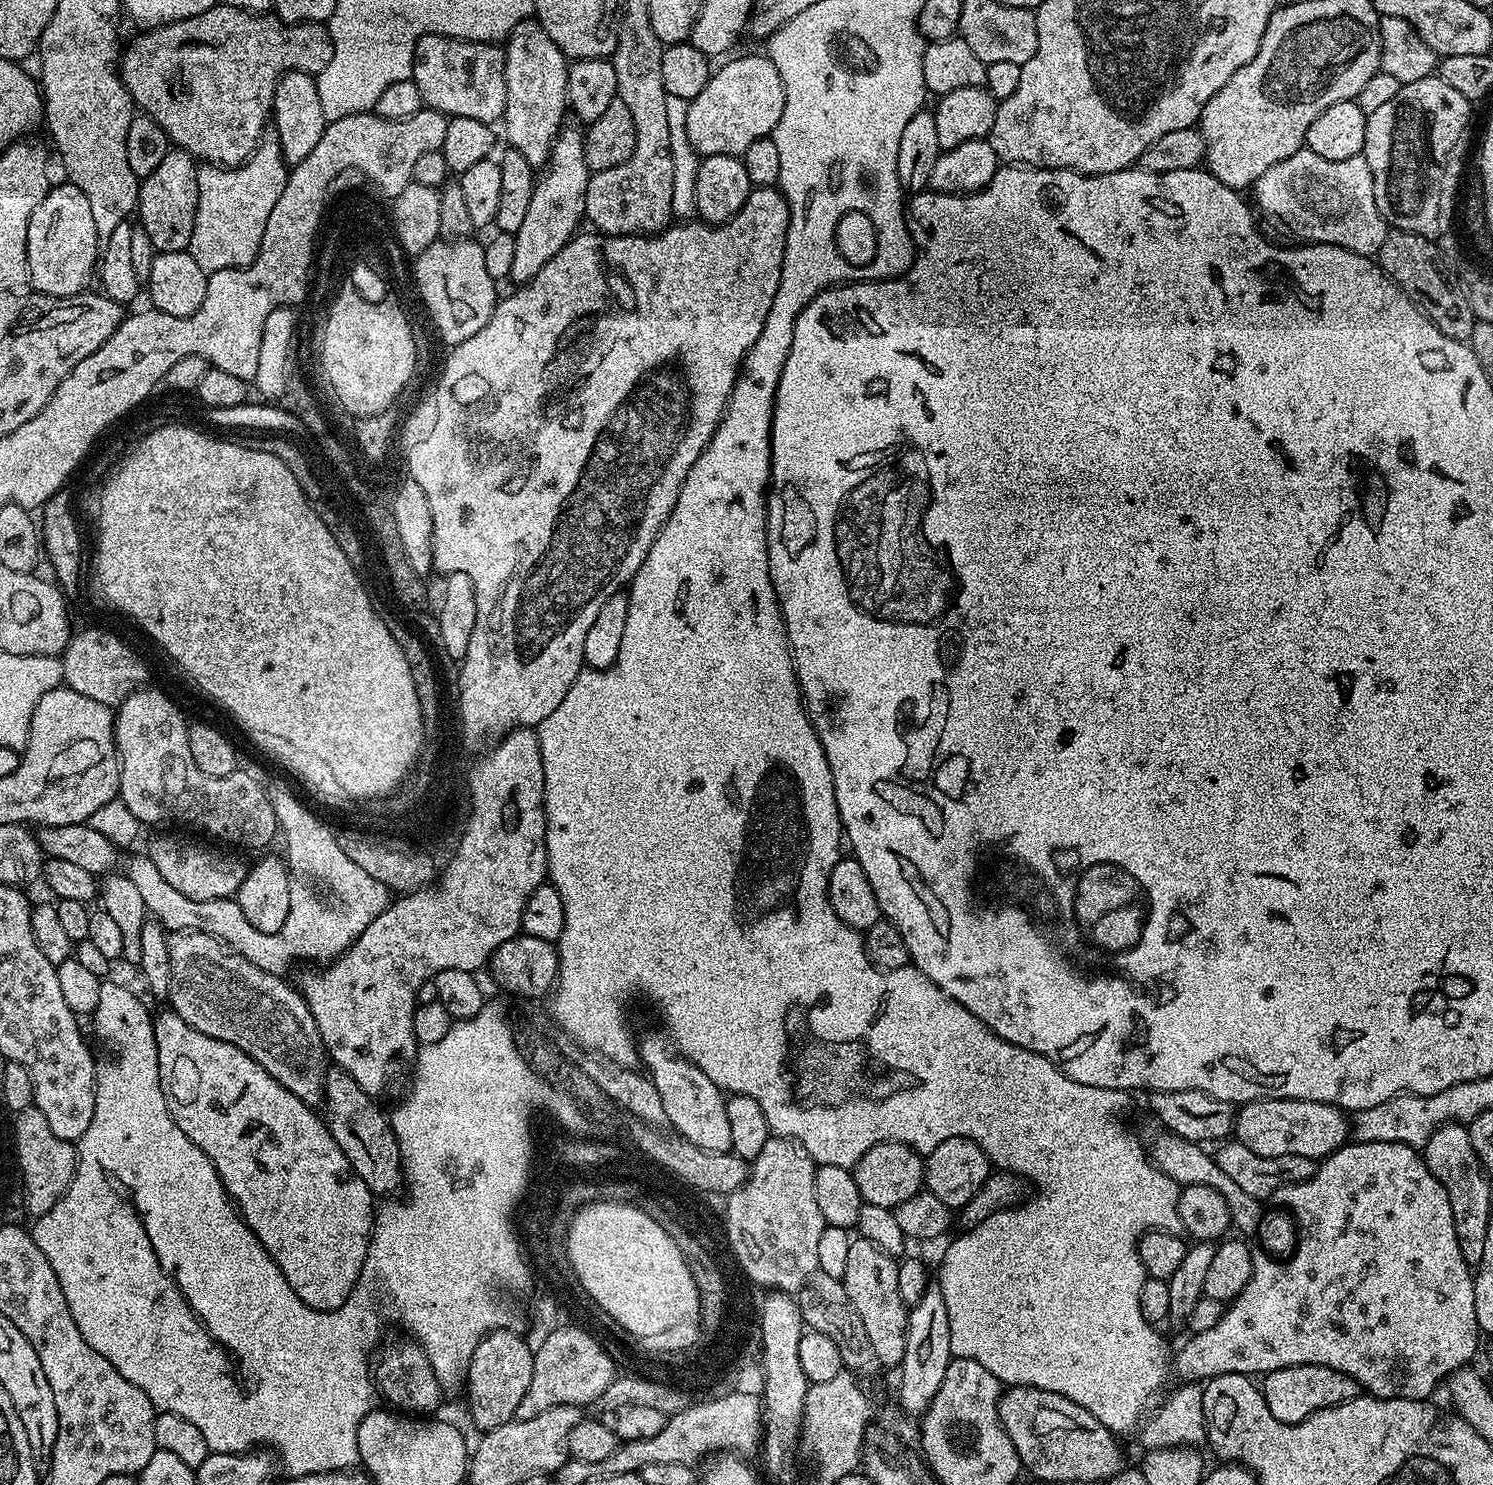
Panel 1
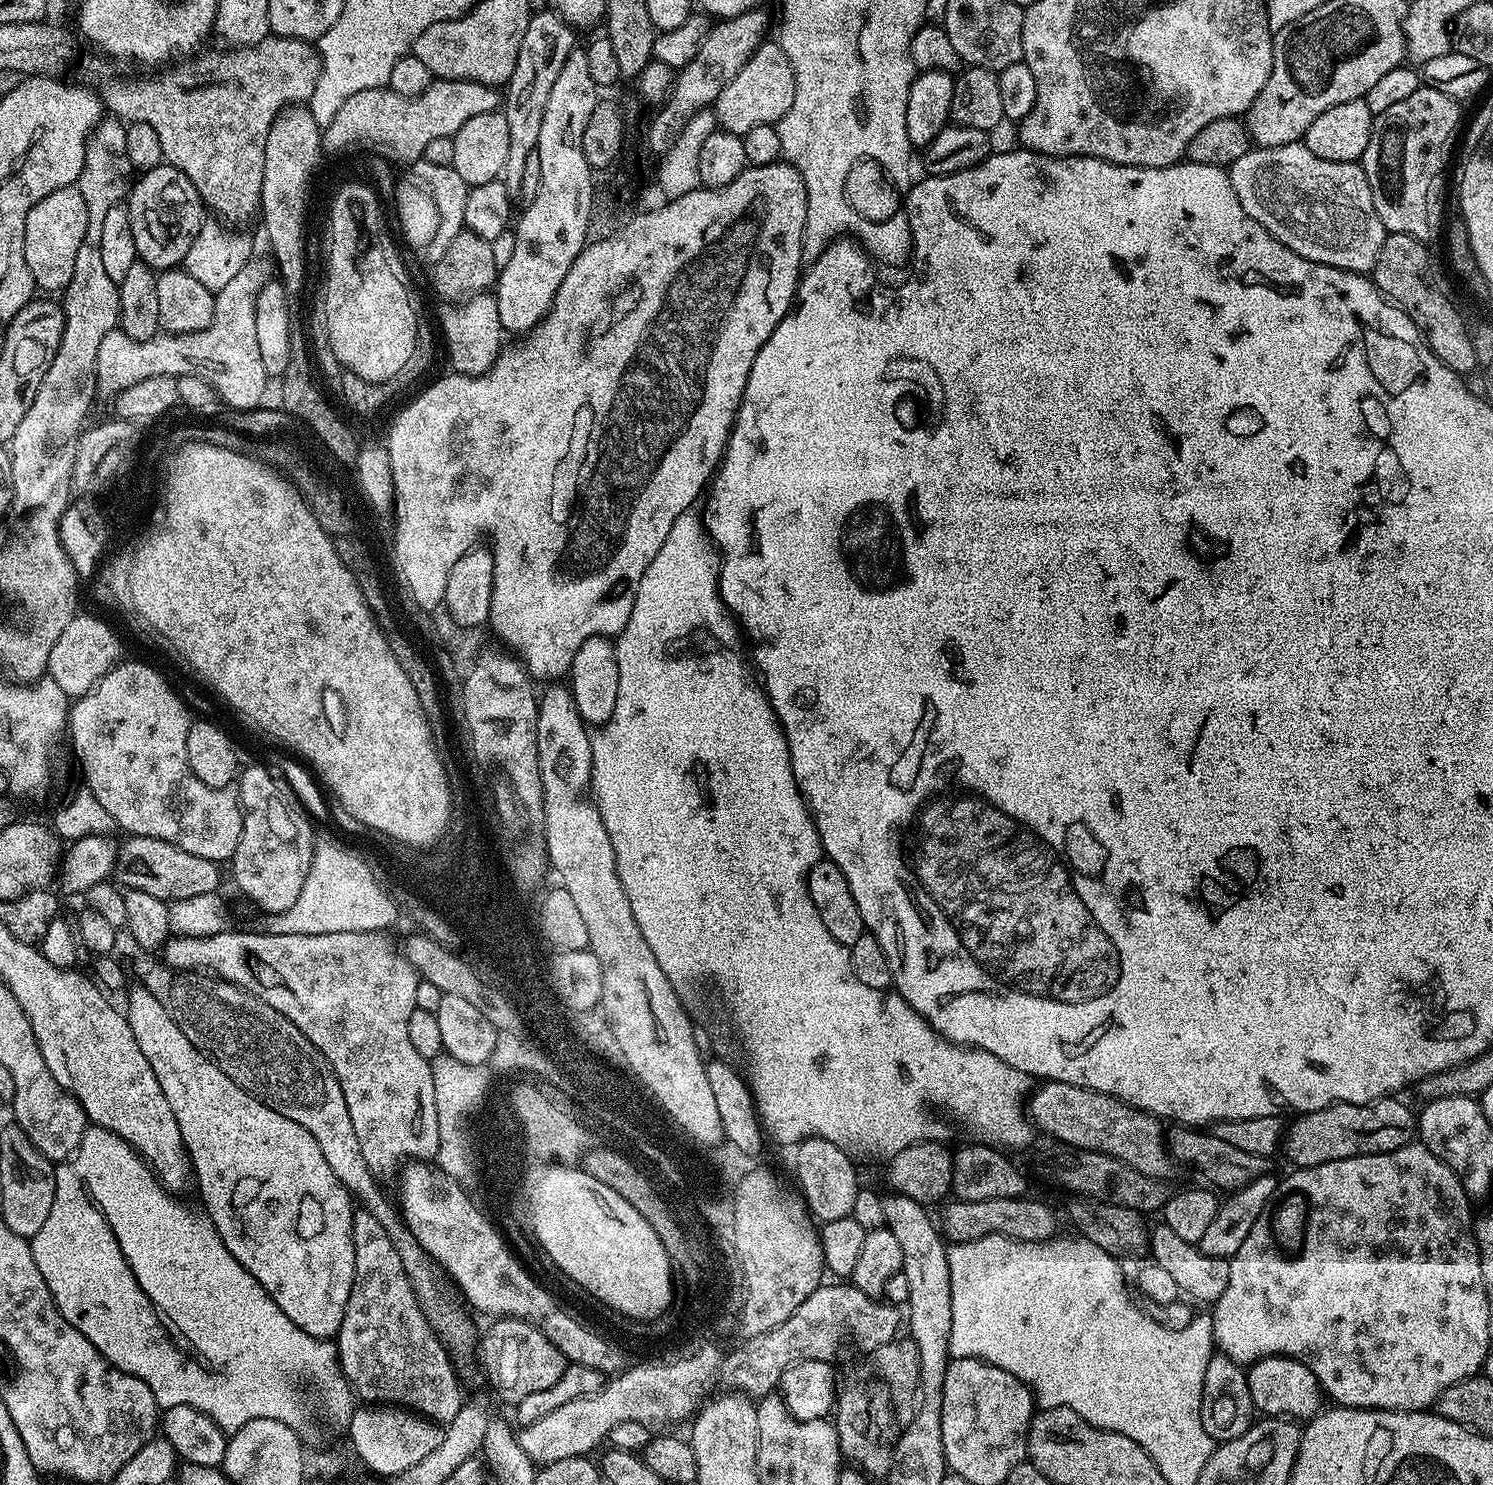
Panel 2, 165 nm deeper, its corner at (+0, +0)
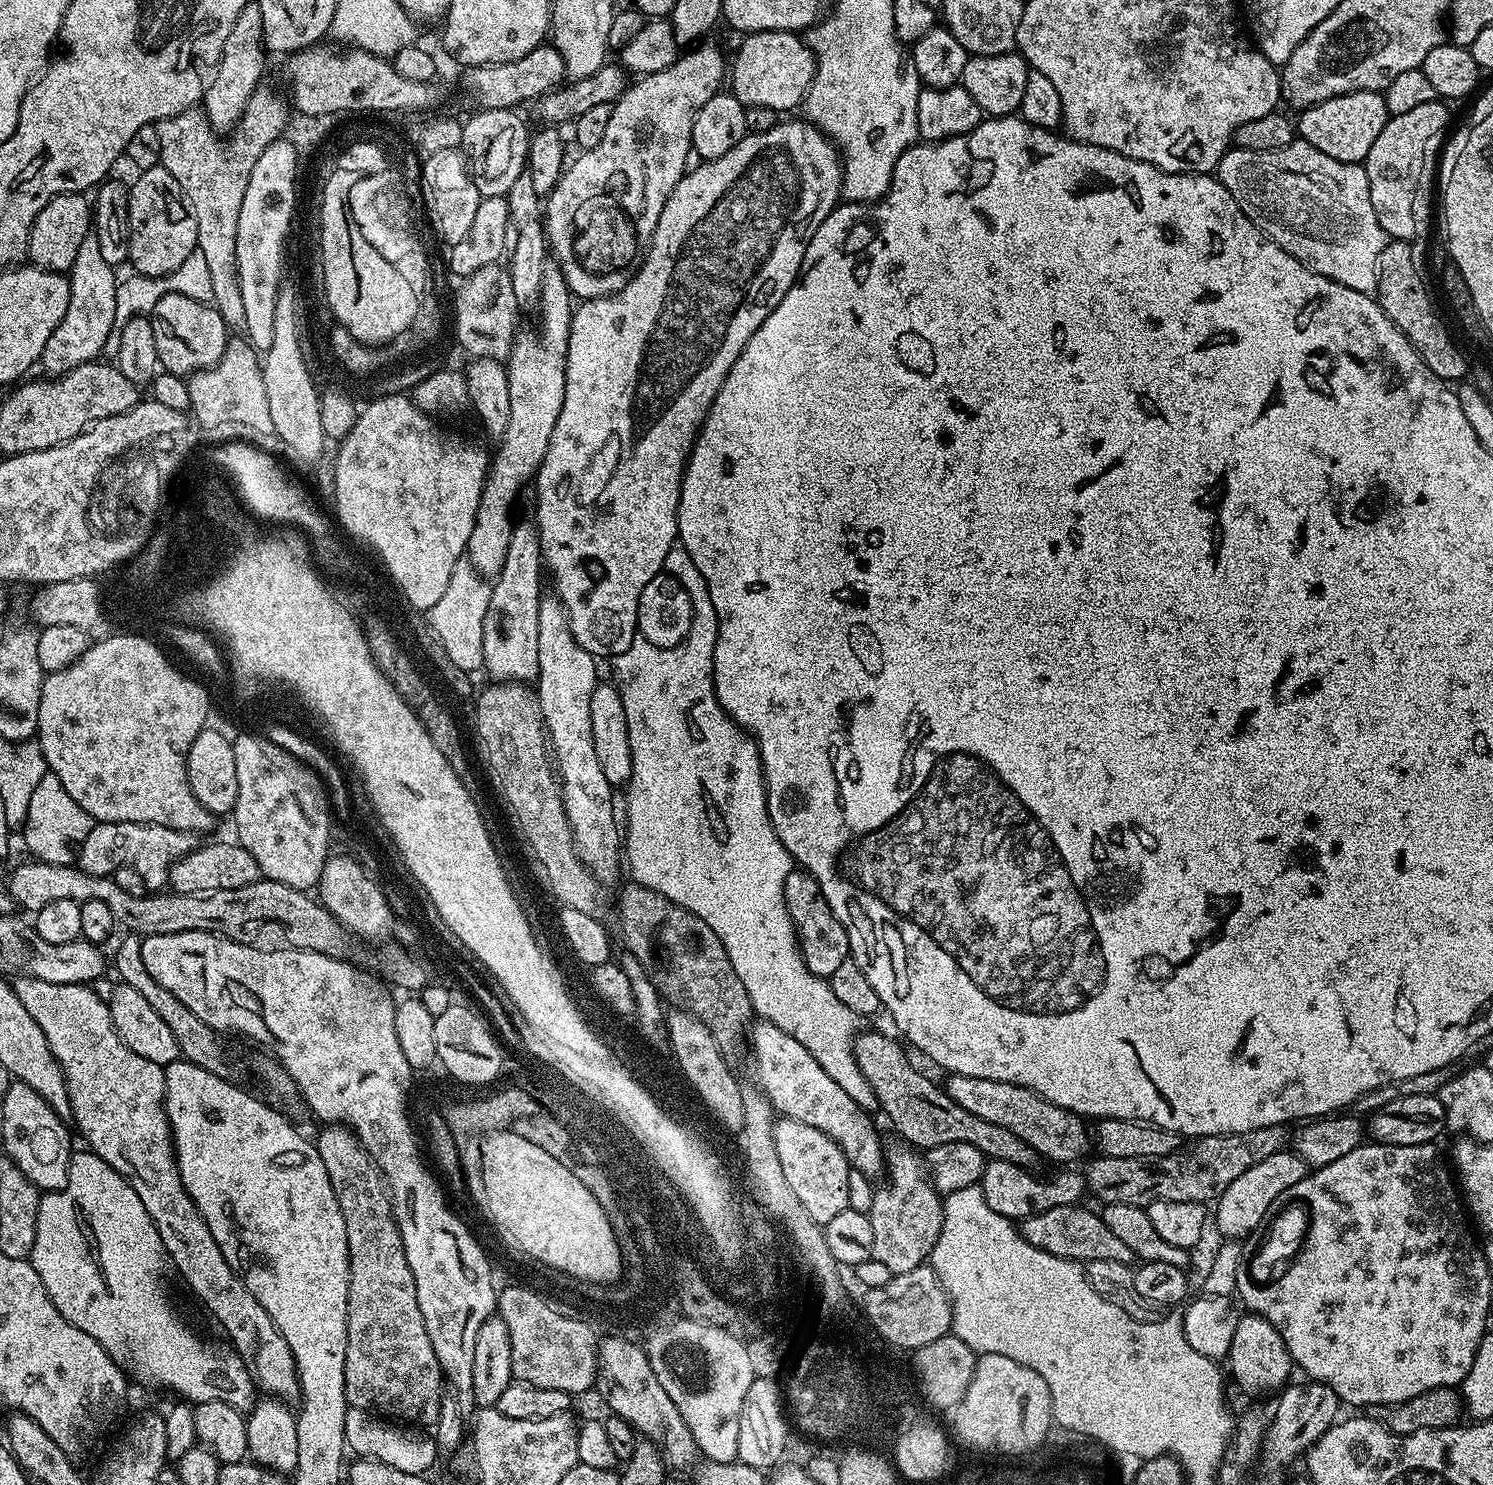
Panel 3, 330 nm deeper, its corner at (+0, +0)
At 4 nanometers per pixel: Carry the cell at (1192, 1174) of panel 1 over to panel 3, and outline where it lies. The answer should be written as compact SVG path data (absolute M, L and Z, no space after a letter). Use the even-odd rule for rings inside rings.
M955 1074L947 1077L942 1087L958 1106L966 1106L970 1114L978 1114L978 1118L986 1118L986 1122L994 1122L994 1126L1006 1126L1010 1134L1018 1134L1022 1142L1026 1142L1035 1150L1037 1157L1053 1160L1056 1166L1068 1166L1071 1160L1079 1156L1087 1157L1090 1152L1090 1128L1083 1119L1074 1112L1067 1112L1062 1106L1054 1106L1046 1098L1042 1098L1029 1088L1023 1088L1010 1082L998 1082L990 1078L970 1078Z

